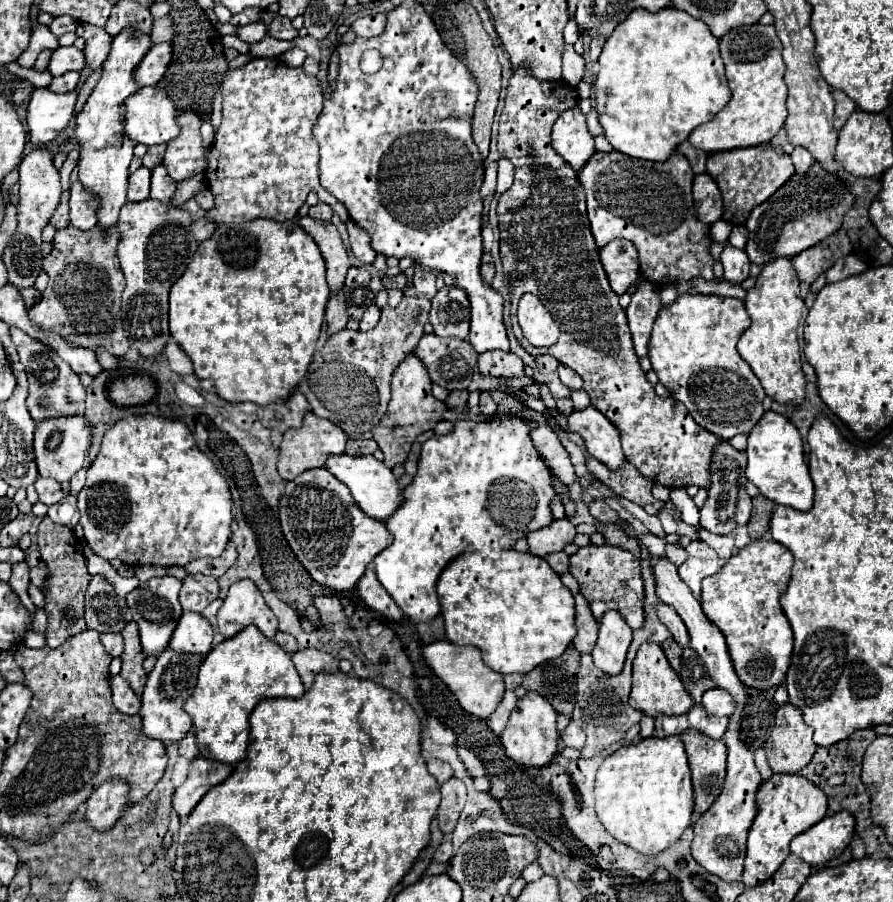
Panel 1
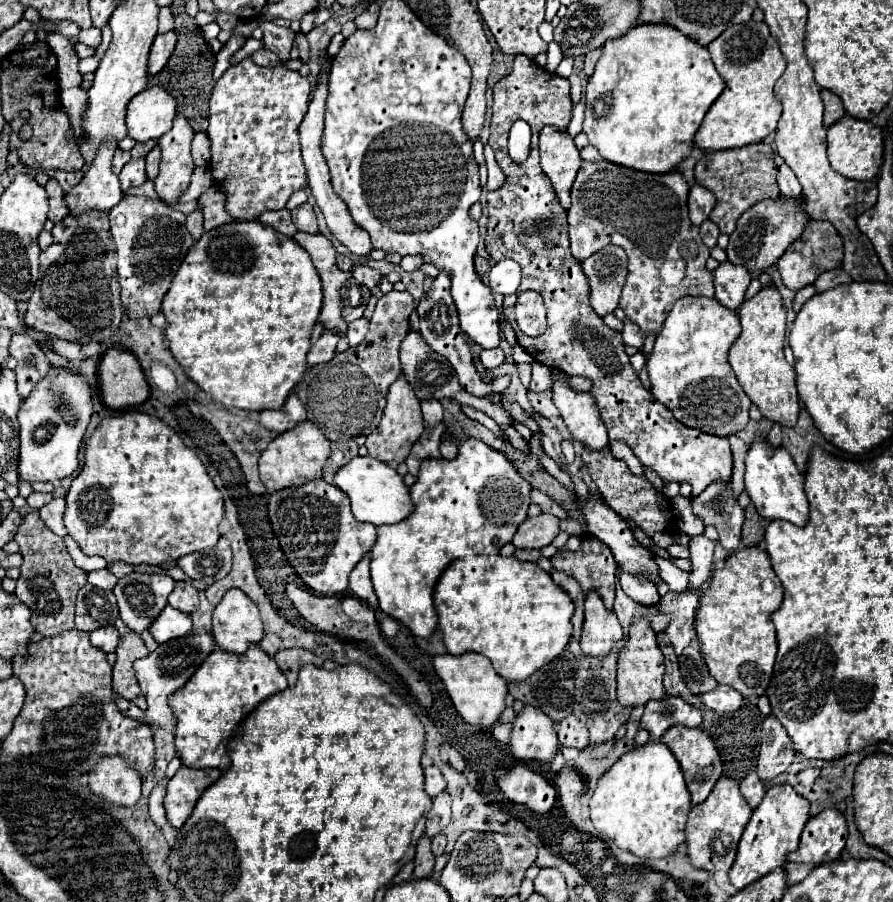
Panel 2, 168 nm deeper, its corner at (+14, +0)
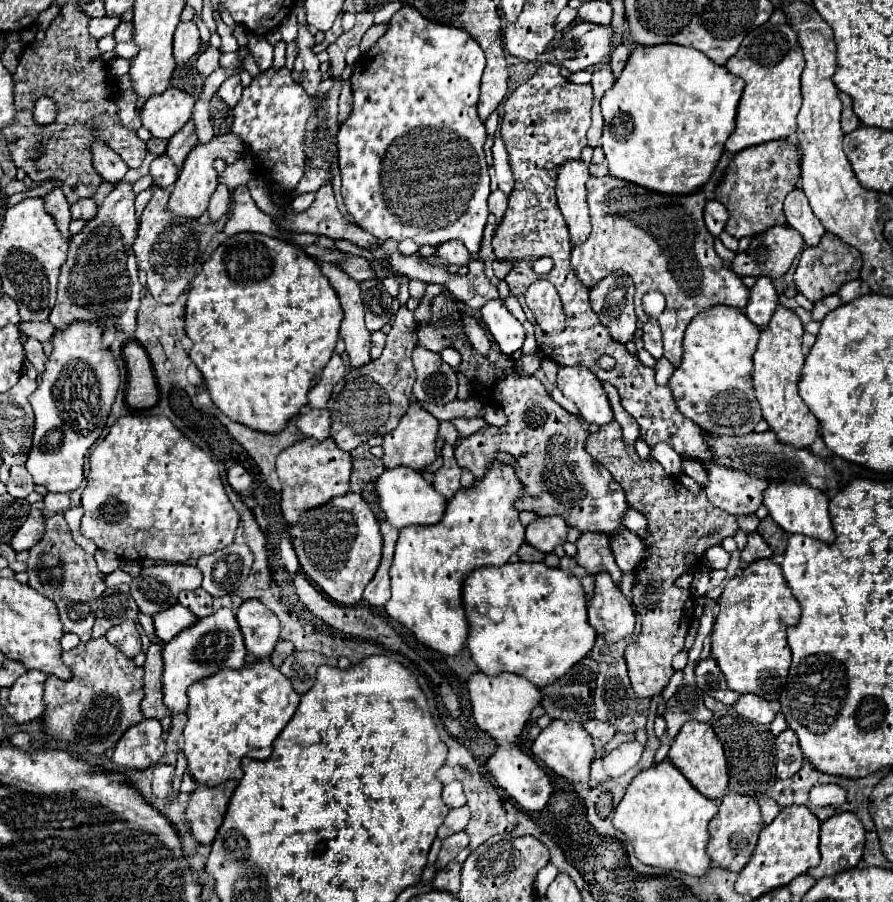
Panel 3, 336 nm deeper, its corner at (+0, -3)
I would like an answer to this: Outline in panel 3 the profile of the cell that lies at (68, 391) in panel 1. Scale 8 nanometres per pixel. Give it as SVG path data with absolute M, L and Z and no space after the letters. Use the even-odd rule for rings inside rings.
M28 337L28 339L24 341L24 355L26 355L26 359L38 369L38 373L44 371L46 355L44 355L44 351L42 351L42 343L40 343L40 341Z

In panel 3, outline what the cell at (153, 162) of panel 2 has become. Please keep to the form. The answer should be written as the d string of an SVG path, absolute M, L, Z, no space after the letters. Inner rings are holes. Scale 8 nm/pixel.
M190 119L176 135L170 137L166 155L176 163L176 167L182 167L184 157L190 153L190 149L194 149L196 143L198 143L198 135L196 135L196 127L194 127L194 119Z

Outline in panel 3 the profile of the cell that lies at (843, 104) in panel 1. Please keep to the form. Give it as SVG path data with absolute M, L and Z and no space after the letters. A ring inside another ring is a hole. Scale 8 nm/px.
M840 93L840 99L842 99L842 131L850 133L850 131L860 127L860 119L852 111L852 99L850 99L850 95Z

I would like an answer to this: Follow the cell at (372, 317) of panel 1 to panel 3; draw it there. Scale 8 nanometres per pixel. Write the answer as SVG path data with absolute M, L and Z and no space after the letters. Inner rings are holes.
M374 331L372 333L372 357L378 359L382 355L382 349L386 345L386 335L382 331Z

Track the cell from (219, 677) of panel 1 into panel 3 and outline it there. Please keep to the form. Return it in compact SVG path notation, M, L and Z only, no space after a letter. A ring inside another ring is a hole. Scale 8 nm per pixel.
M260 659L252 665L242 667L240 671L234 669L222 669L212 677L206 677L188 689L190 705L188 705L188 721L184 727L184 753L188 759L188 773L200 783L200 785L220 785L230 779L242 779L240 761L244 757L266 761L272 755L272 743L278 737L278 733L286 727L286 723L292 719L300 695L292 689L290 681L270 663L270 659Z

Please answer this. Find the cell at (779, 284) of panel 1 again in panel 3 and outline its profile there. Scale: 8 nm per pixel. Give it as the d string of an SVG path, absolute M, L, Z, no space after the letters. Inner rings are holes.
M778 305L768 327L760 331L760 341L754 351L754 391L762 407L762 417L768 423L770 431L776 433L778 441L792 447L808 449L818 437L818 421L812 417L810 409L798 395L798 379L804 365L802 333L804 327L794 311Z

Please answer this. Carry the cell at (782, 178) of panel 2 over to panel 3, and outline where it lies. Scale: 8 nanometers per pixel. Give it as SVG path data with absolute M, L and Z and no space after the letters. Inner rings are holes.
M794 189L794 193L790 193L786 197L784 213L786 213L788 223L804 237L806 247L818 245L818 241L822 239L826 229L822 227L822 223L812 213L812 209L808 205L808 199L806 199L802 189Z

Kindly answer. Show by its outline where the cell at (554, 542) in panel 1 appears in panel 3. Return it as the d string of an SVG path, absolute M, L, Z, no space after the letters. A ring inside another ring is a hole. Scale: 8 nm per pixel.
M558 515L536 517L526 527L526 543L530 543L542 553L550 553L554 551L556 545L566 543L566 533L568 533L568 525L562 517Z

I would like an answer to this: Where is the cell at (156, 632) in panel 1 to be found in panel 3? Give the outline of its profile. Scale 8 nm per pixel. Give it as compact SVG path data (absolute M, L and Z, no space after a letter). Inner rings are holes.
M152 565L144 567L130 583L130 593L138 609L154 615L178 603L178 593L184 589L198 589L202 571L194 565Z

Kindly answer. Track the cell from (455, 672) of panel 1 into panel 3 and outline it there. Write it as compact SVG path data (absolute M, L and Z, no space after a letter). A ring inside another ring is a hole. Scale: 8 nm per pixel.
M474 673L468 679L468 691L472 701L472 713L476 725L490 733L498 743L498 749L492 757L488 757L486 773L494 779L498 787L502 787L522 809L526 811L540 811L552 793L552 783L544 769L526 755L520 745L518 737L522 735L526 723L530 721L530 713L536 705L542 703L542 693L536 685L532 685L526 677L514 673L502 673L498 677L486 677L484 673Z

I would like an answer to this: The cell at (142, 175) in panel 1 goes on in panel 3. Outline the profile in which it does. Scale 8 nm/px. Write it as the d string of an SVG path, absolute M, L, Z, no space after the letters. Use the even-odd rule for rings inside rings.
M160 155L152 161L150 165L150 175L154 179L154 185L158 187L170 187L174 185L174 181L178 179L178 167L174 165L174 161L170 161L170 157Z

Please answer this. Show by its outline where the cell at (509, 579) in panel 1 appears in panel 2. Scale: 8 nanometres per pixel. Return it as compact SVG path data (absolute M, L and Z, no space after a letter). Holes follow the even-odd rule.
M482 544L476 546L476 554L468 554L468 556L464 556L464 558L456 558L456 560L442 572L442 576L438 578L438 584L436 584L436 588L434 588L434 608L436 608L436 614L438 614L438 626L440 626L442 634L444 634L444 646L446 646L446 650L448 650L450 654L464 654L466 650L472 650L472 652L478 652L478 654L486 656L486 658L492 662L494 670L496 670L506 682L524 680L524 678L528 678L530 674L534 674L538 668L542 668L542 666L546 666L548 662L552 662L556 656L562 654L562 650L566 648L566 644L568 644L568 640L570 640L570 636L572 636L572 622L570 622L570 618L572 618L572 614L574 614L574 604L572 604L570 596L564 594L564 590L560 590L560 588L552 582L550 574L546 574L536 562L522 562L522 560L516 560L514 556L504 557L500 554L486 554Z

